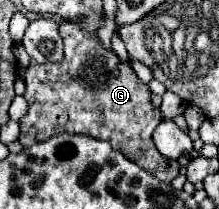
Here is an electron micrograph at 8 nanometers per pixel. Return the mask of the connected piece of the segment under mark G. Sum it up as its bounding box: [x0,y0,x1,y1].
[19,22,179,184]

